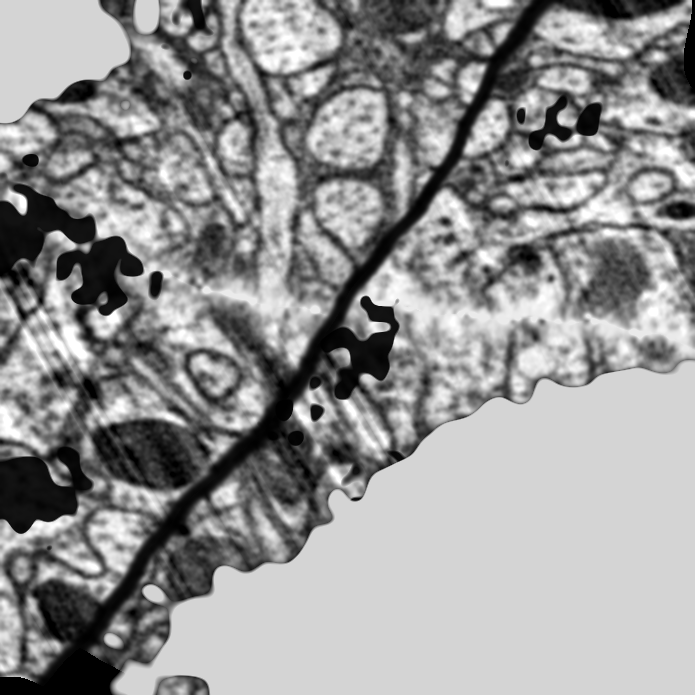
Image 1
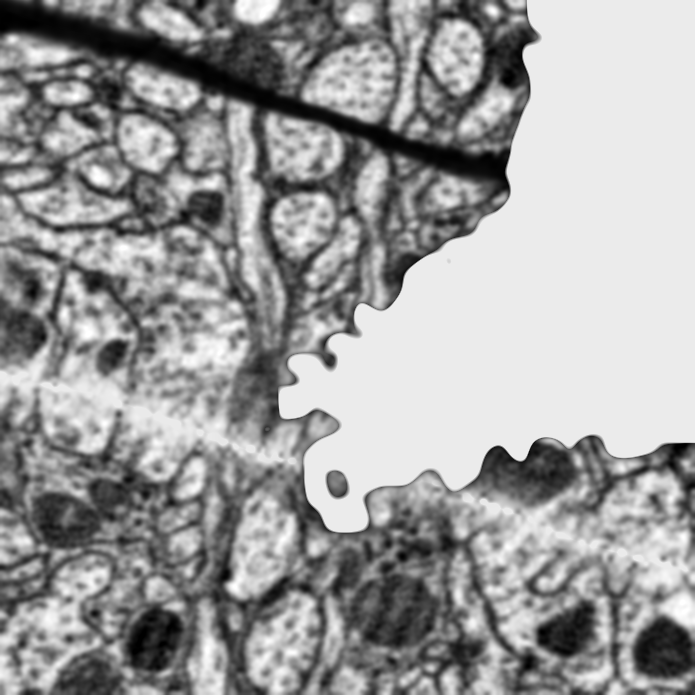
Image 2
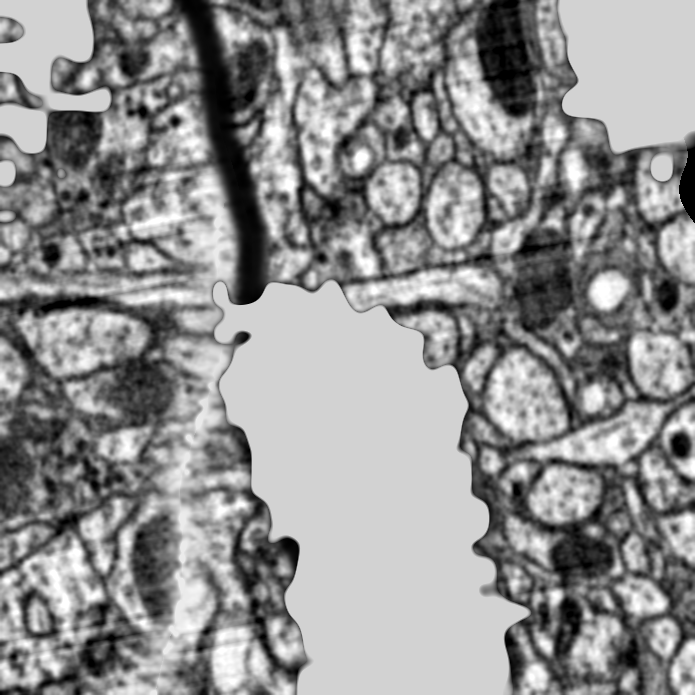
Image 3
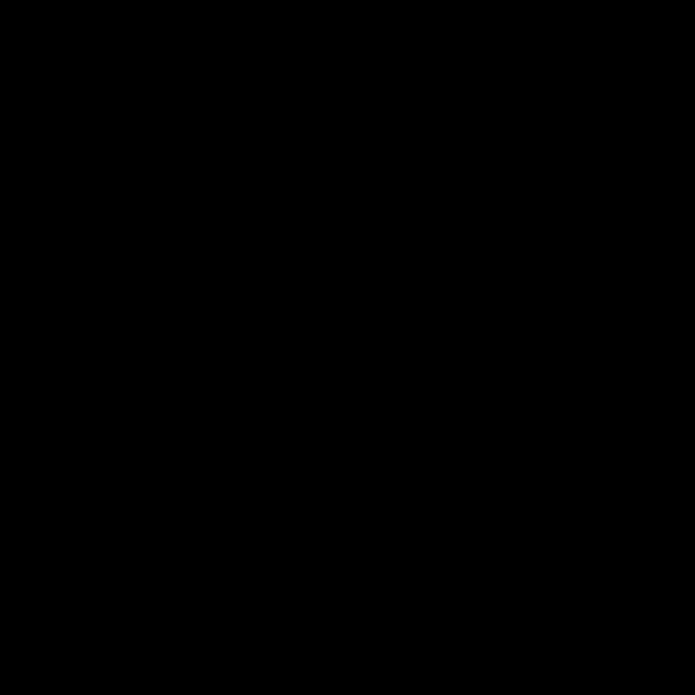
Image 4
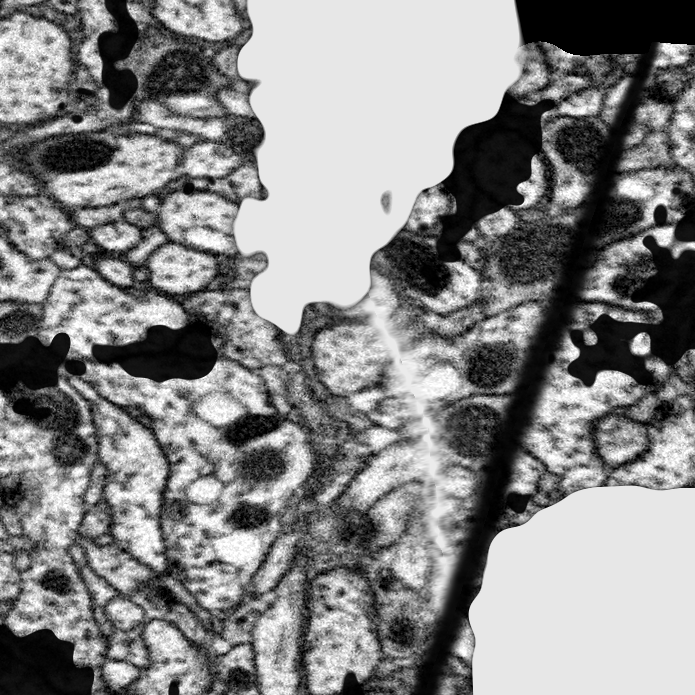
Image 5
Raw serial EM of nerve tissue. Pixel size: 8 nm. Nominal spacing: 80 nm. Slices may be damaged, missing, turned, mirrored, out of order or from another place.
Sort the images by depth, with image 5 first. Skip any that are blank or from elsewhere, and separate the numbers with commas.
5, 3, 2, 1

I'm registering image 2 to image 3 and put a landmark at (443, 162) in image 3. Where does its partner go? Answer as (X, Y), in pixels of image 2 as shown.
(123, 84)

